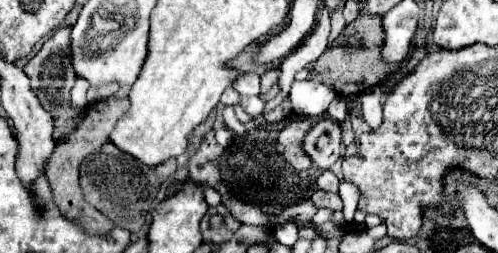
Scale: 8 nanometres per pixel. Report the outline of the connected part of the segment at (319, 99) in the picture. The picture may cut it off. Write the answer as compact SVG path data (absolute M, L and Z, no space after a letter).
M317 80L293 82L289 90L291 108L299 116L323 116L335 98L337 94L333 88Z

